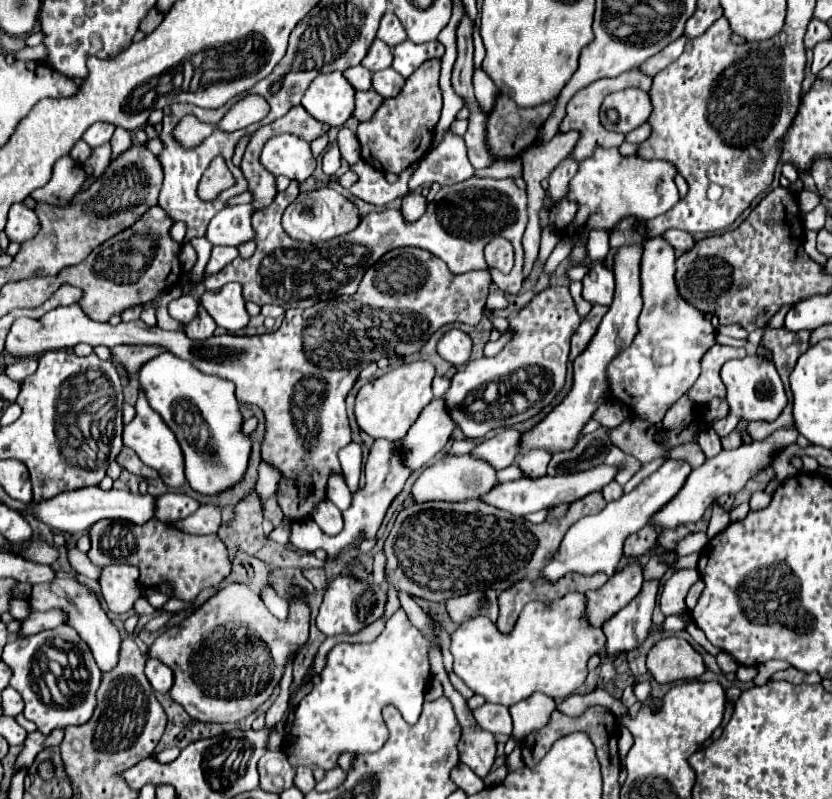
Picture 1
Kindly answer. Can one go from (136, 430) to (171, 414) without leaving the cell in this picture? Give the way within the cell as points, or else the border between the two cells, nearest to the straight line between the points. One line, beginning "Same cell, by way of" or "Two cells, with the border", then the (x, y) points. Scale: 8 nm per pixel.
Two cells, with the border (140, 392), (145, 395), (150, 408), (153, 408), (162, 417), (163, 423), (166, 423), (167, 427), (176, 435), (185, 460), (185, 481)

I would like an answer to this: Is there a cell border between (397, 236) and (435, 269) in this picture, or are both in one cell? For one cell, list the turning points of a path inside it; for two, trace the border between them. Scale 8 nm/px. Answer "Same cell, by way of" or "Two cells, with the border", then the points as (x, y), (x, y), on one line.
Two cells, with the border (371, 266), (378, 263), (378, 260), (390, 250), (401, 247), (418, 247), (444, 260), (450, 272), (454, 274), (463, 274), (475, 270)

